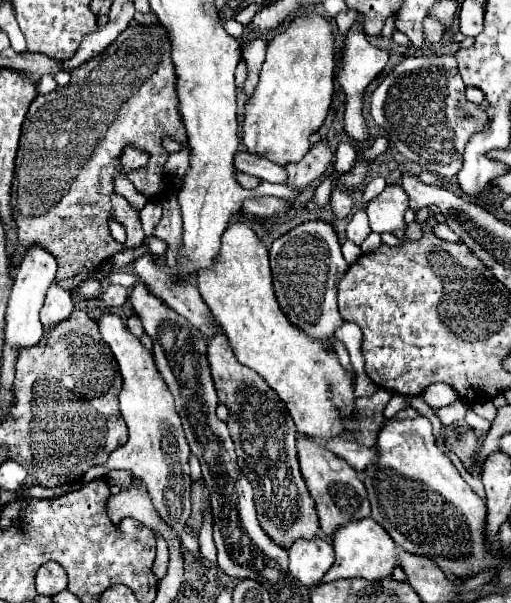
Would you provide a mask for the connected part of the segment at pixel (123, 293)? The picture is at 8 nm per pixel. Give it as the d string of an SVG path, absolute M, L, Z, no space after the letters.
M110 285L98 299L90 301L90 307L100 307L103 310L122 307L126 299L128 299L128 291L122 285Z

